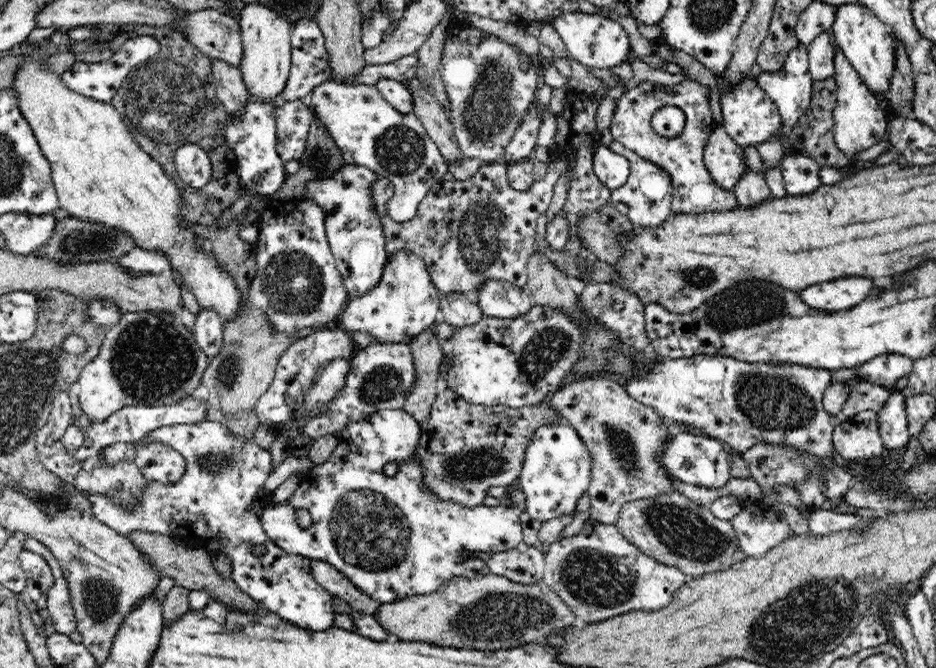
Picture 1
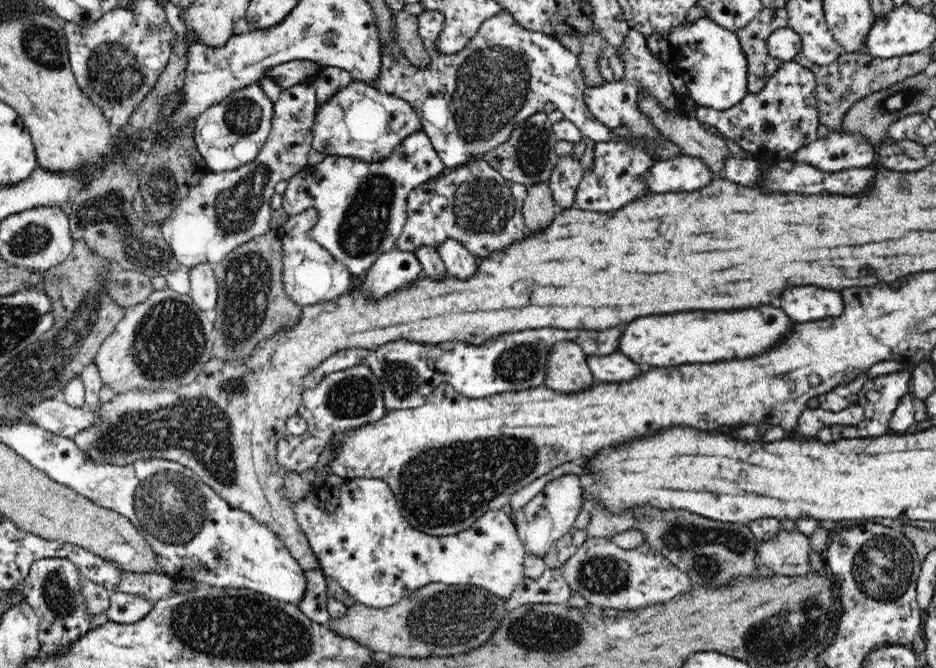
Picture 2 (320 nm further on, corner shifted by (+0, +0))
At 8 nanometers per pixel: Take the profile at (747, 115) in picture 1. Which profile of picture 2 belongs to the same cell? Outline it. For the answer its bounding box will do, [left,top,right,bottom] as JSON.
[646,17,748,110]

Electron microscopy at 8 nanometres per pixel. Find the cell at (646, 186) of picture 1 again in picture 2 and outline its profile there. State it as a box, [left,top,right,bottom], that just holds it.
[575,140,653,213]

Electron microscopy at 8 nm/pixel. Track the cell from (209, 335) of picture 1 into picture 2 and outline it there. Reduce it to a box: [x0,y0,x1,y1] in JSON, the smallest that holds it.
[189,263,218,311]

